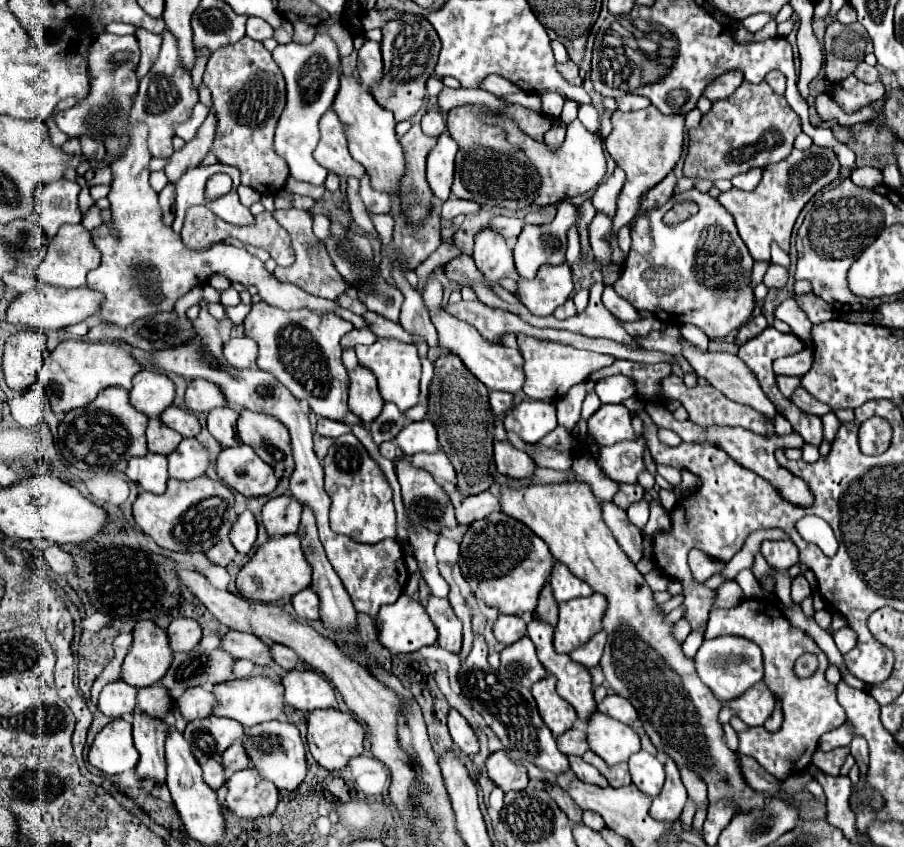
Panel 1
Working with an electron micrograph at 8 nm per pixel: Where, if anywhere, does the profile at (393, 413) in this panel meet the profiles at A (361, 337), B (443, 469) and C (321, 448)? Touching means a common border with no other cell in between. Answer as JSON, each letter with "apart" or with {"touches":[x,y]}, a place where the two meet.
{"A":"apart","B":"apart","C":"apart"}

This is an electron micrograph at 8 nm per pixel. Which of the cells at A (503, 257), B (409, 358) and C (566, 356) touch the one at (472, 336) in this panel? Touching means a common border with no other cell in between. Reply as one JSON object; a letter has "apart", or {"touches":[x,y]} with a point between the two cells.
{"A":"apart","B":"apart","C":{"touches":[522,367]}}

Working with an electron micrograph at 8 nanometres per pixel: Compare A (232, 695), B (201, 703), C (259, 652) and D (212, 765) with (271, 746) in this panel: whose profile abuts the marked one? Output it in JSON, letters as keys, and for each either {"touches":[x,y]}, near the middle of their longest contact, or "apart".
{"A":{"touches":[263,721]},"B":"apart","C":"apart","D":"apart"}

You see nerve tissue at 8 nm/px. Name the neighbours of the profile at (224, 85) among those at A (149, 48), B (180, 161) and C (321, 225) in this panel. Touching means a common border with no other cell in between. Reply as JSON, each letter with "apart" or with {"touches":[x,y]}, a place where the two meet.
{"A":"apart","B":{"touches":[216,126]},"C":"apart"}

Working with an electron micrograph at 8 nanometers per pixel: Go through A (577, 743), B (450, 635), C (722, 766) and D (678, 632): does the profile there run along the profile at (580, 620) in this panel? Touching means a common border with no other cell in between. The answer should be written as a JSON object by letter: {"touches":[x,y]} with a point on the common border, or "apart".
{"A":"apart","B":"apart","C":{"touches":[606,607]},"D":"apart"}

